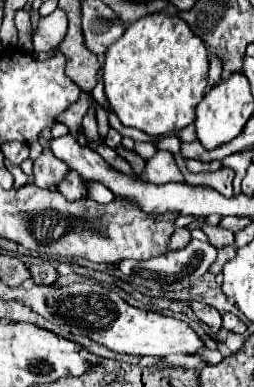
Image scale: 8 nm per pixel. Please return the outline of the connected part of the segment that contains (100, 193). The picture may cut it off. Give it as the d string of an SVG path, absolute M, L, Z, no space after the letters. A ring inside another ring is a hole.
M90 182L88 197L97 203L108 204L114 200L115 195L101 183Z

